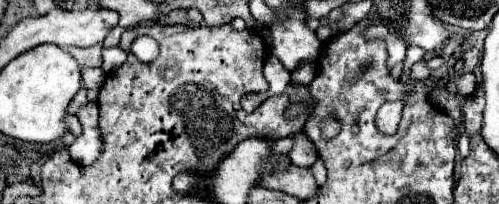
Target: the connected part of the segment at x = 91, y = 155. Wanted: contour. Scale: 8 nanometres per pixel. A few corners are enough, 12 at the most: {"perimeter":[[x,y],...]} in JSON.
{"perimeter":[[98,104],[78,114],[82,136],[68,148],[70,158],[88,166],[102,156]]}

